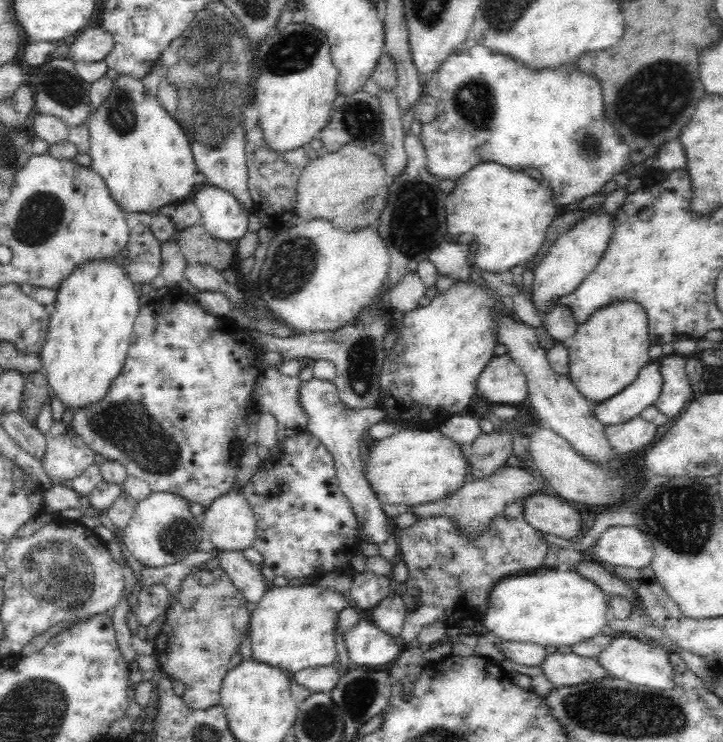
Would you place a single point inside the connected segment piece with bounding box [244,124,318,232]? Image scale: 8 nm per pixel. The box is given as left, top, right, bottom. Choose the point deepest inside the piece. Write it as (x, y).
(273, 176)

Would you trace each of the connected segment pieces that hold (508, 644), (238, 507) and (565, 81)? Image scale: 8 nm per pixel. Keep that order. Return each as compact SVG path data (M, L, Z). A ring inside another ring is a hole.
M491 635L492 643L496 649L504 653L506 659L522 666L539 666L546 659L546 649L533 642L514 642L513 640L502 640Z
M232 488L228 494L218 496L200 518L205 537L209 537L217 550L242 551L252 547L256 536L256 518L244 495Z
M470 42L462 50L451 54L429 77L424 78L423 94L433 96L437 102L437 114L434 122L423 124L419 139L423 143L425 153L427 154L427 168L432 177L441 180L456 180L462 175L475 168L482 162L497 162L504 167L518 171L520 173L526 170L537 170L540 172L559 204L578 204L586 196L600 193L603 186L618 174L623 174L626 166L629 164L630 149L627 142L618 136L612 124L604 118L604 108L602 108L602 90L596 78L580 74L575 68L575 63L568 64L563 68L548 68L548 70L530 70L523 62L516 62L513 58L500 54L491 48L486 48L477 43Z

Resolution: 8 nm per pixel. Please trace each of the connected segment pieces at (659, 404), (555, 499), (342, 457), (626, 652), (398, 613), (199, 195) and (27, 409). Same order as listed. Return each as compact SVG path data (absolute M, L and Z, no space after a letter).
M665 355L656 360L663 377L662 391L654 406L672 421L687 408L686 402L694 398L690 378L686 375L686 356Z
M532 494L523 501L524 516L528 525L542 533L555 534L564 540L574 540L584 530L584 508L570 504L556 494Z
M314 377L309 382L300 382L300 386L300 403L309 417L307 430L312 432L314 439L320 441L322 447L328 449L328 453L334 459L339 487L350 501L352 511L358 519L360 541L381 545L396 533L397 529L384 513L376 493L365 477L365 465L360 449L365 440L366 430L373 424L384 421L384 412L378 408L360 408L360 410L349 408L340 401L338 388L333 382Z
M614 636L614 640L602 651L596 657L596 660L600 662L600 665L608 671L608 676L612 678L624 679L630 684L660 690L668 690L675 685L675 672L669 662L668 651L660 644L652 646L634 636Z
M392 591L372 608L371 620L382 632L399 639L406 615L407 608L402 595Z
M203 184L192 194L201 212L201 225L214 238L230 243L248 233L249 215L230 193L214 185Z
M44 371L28 374L19 411L30 423L34 424L52 392Z

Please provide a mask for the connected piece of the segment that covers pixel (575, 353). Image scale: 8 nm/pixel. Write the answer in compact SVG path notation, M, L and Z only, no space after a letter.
M618 300L590 314L567 341L570 370L567 376L590 404L606 403L637 380L640 368L653 362L649 355L650 346L645 310L635 302Z

